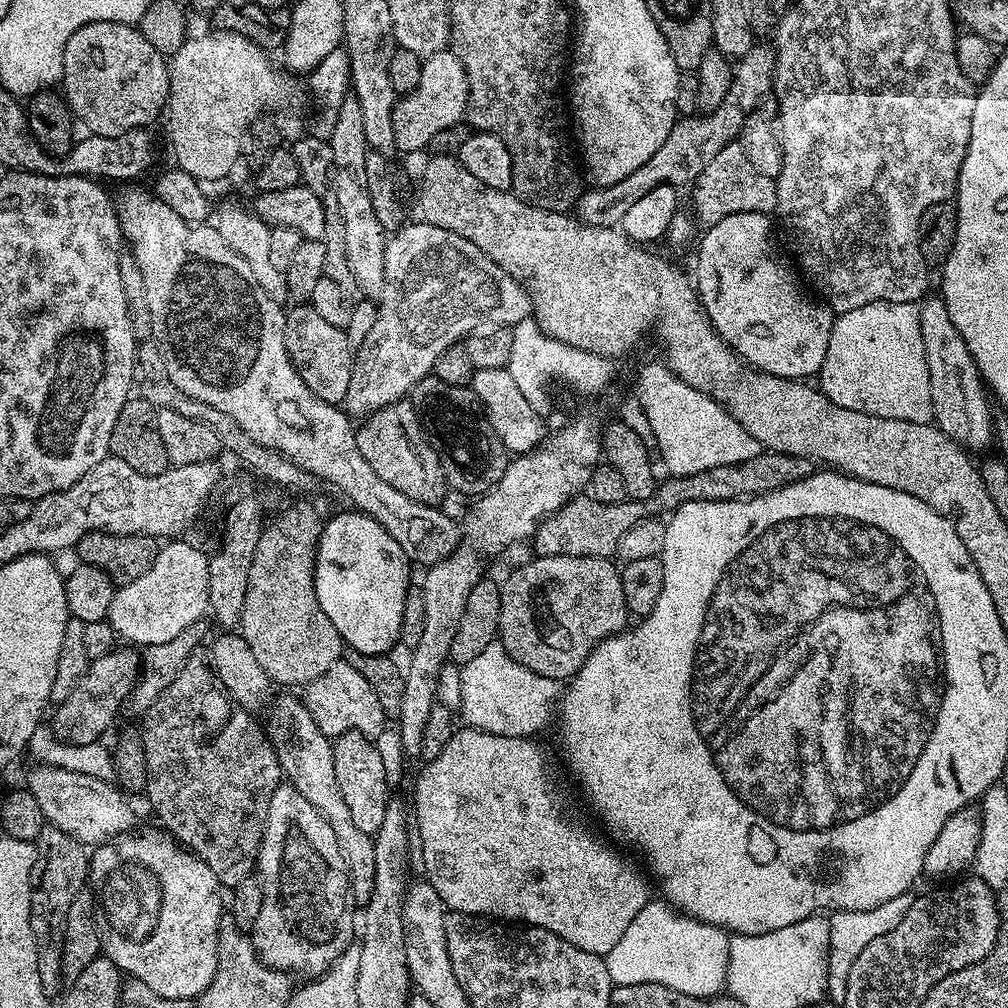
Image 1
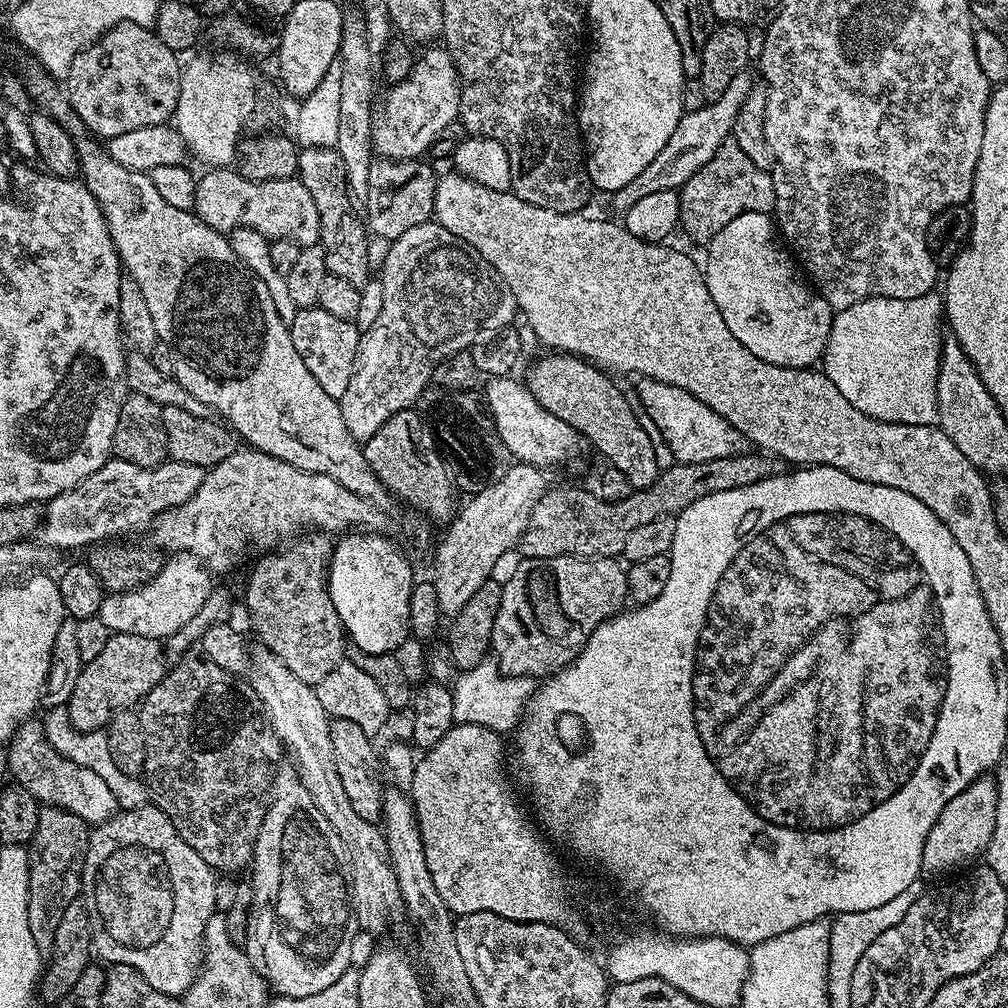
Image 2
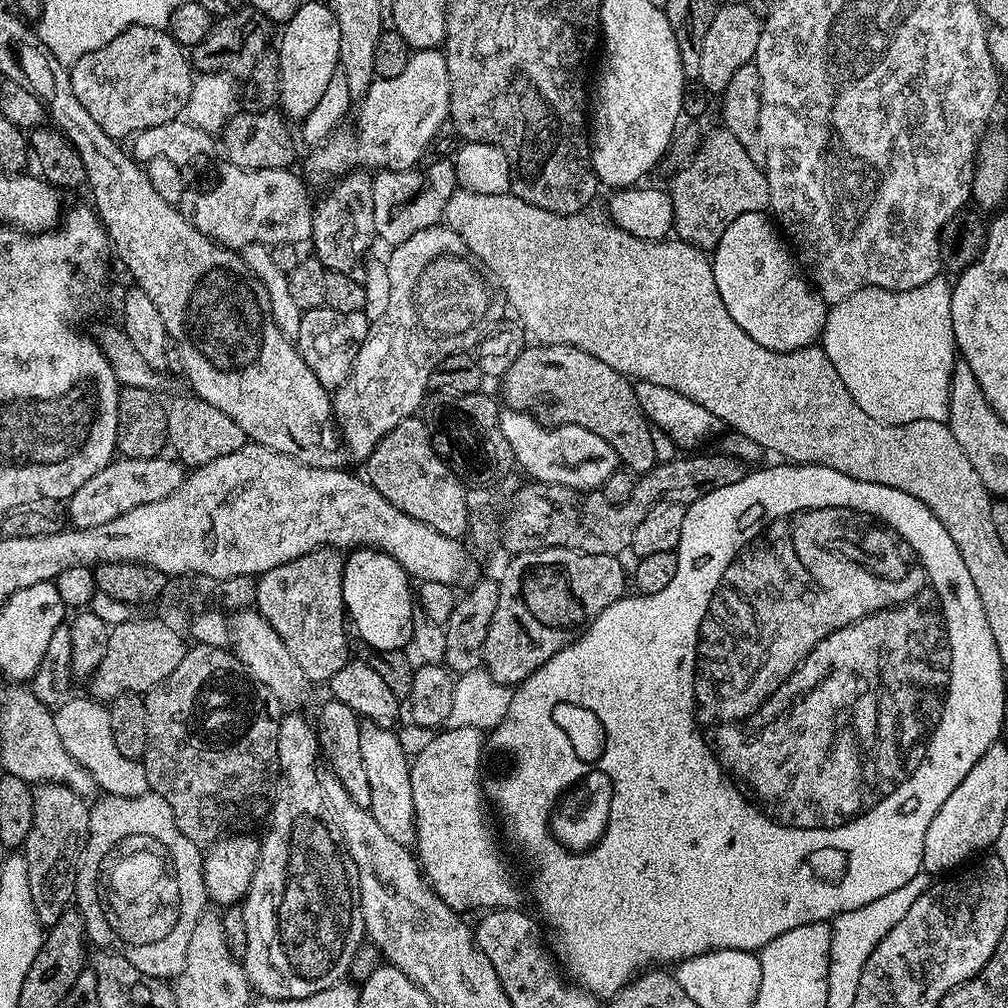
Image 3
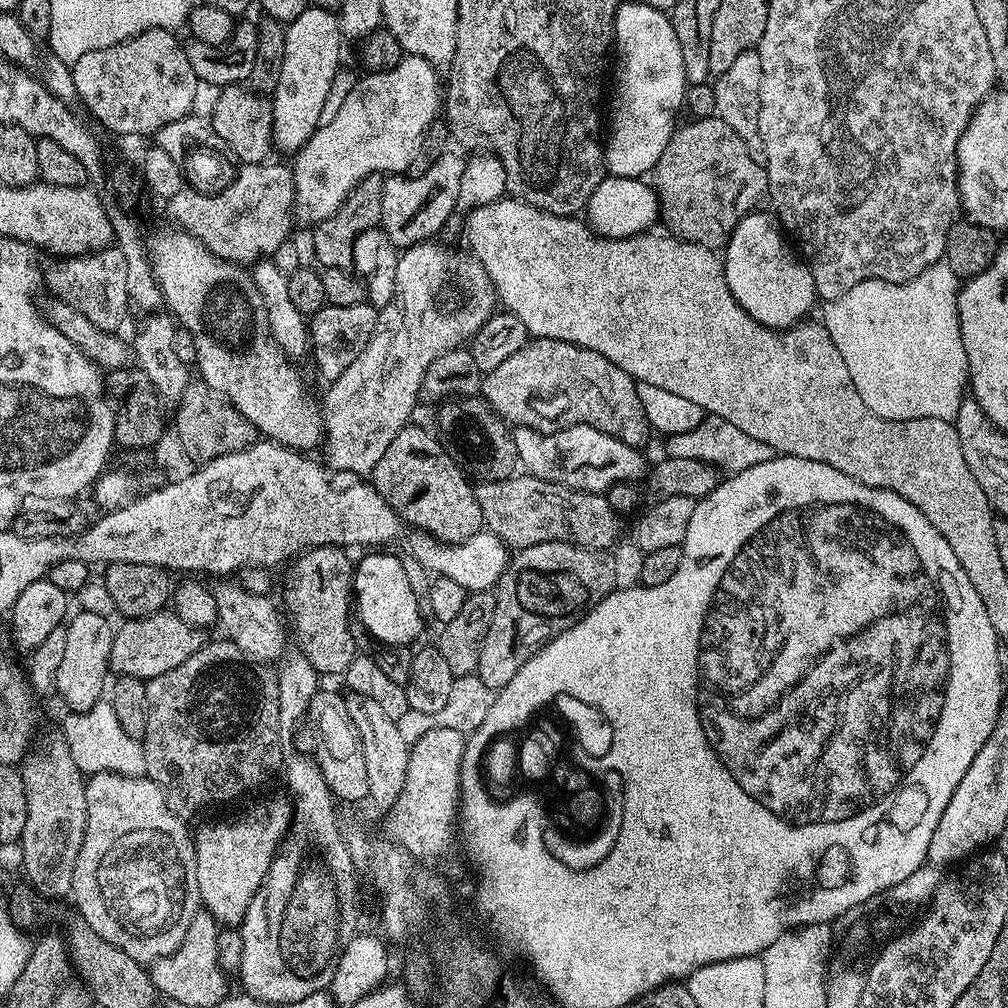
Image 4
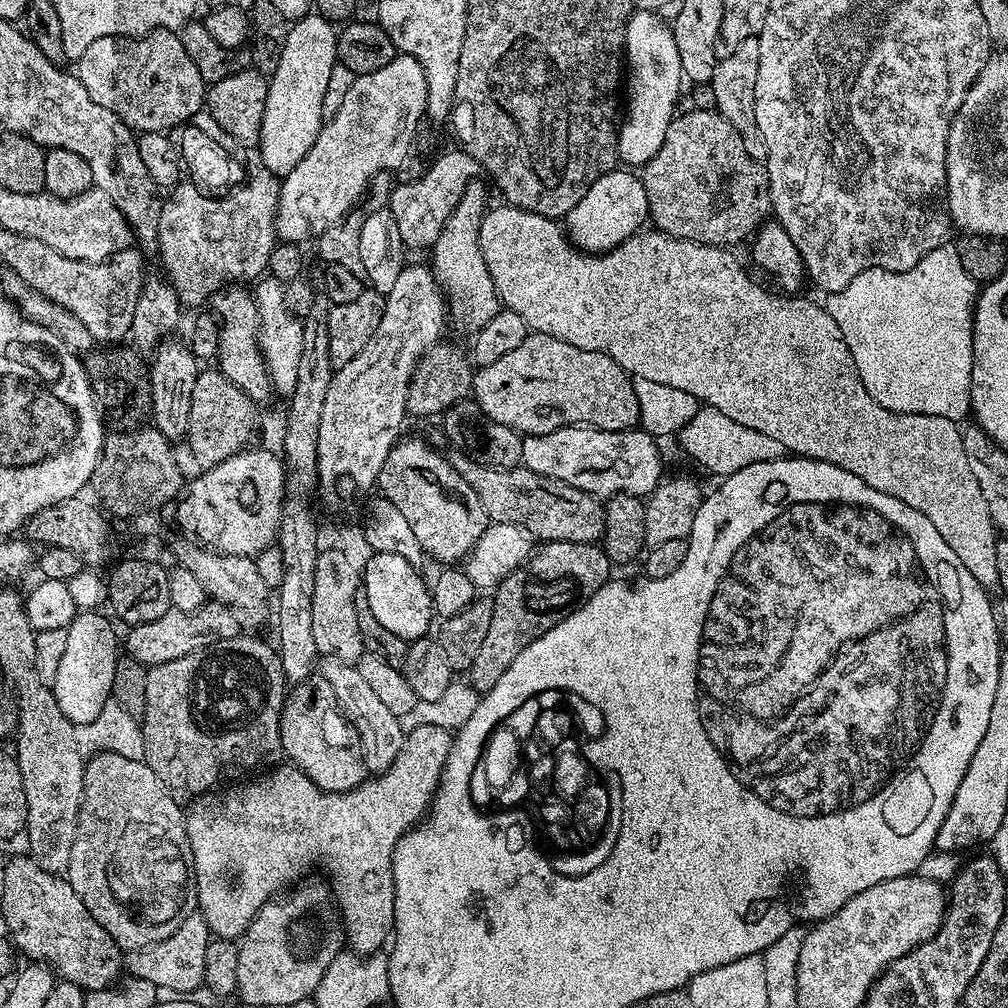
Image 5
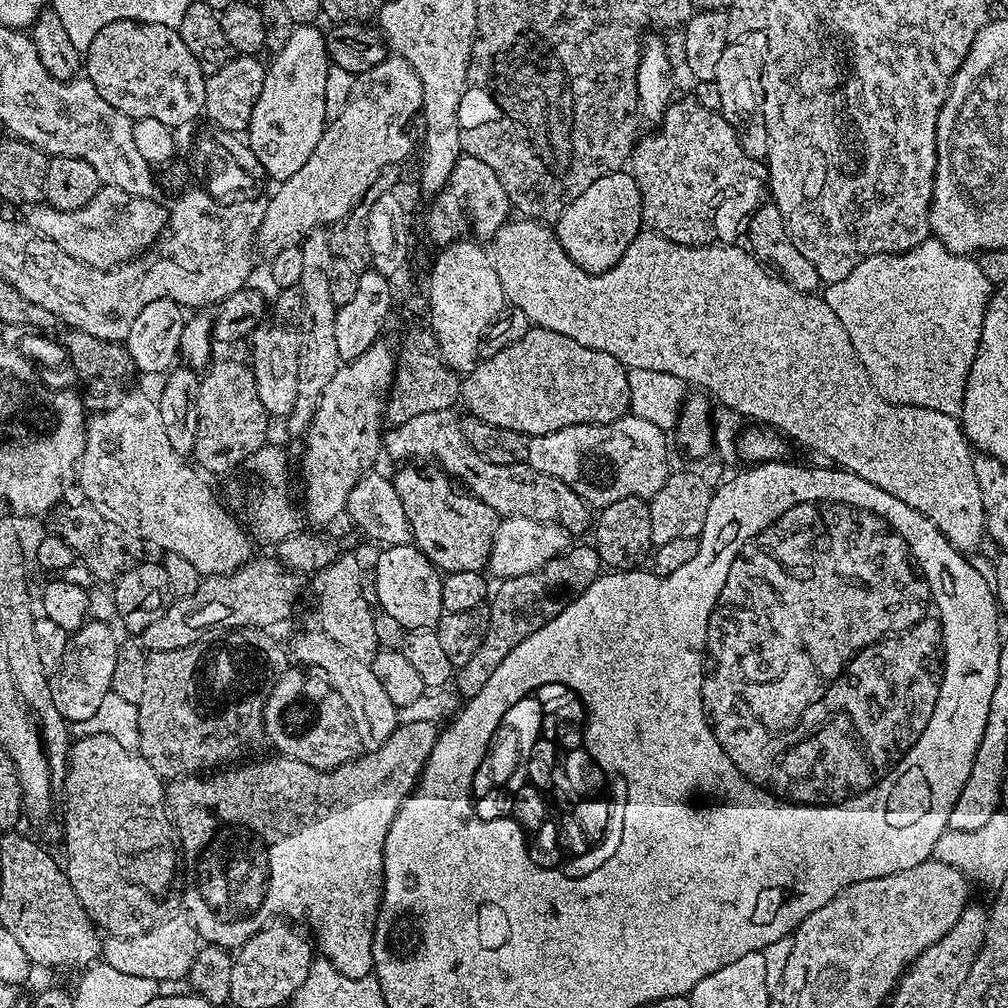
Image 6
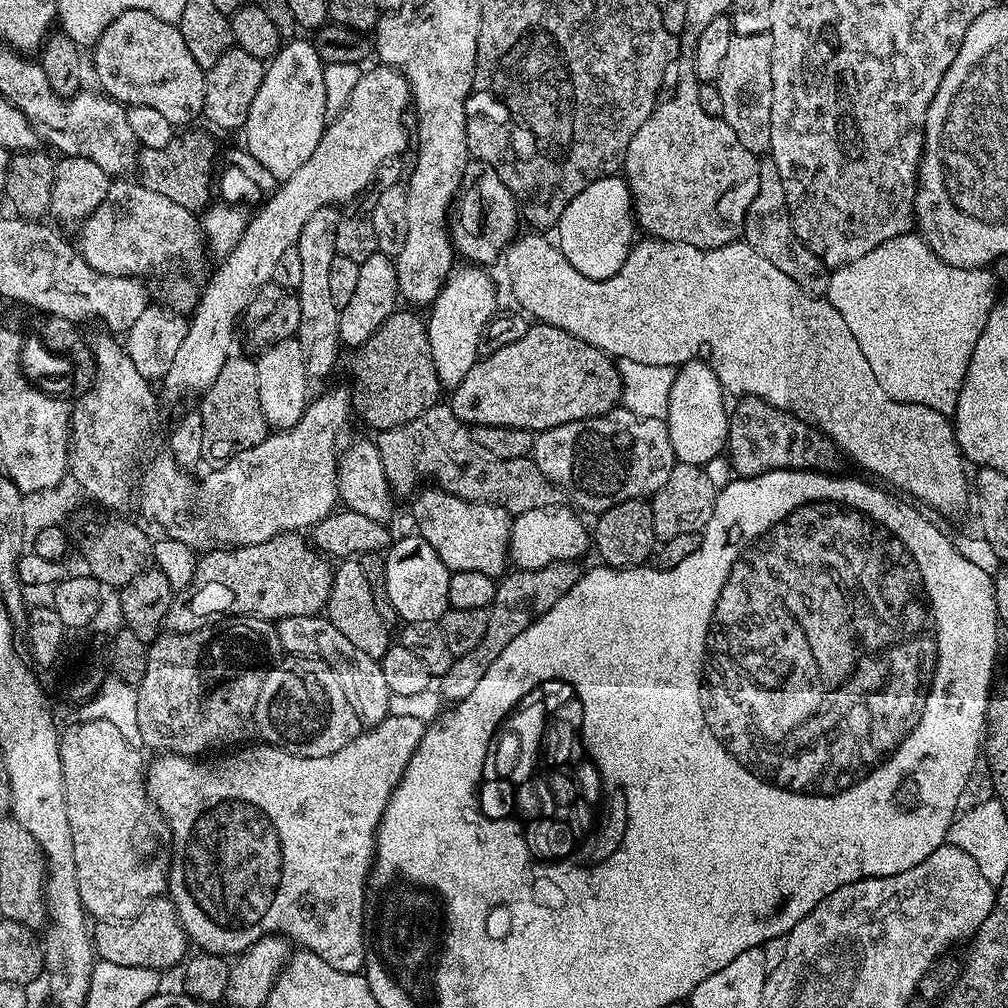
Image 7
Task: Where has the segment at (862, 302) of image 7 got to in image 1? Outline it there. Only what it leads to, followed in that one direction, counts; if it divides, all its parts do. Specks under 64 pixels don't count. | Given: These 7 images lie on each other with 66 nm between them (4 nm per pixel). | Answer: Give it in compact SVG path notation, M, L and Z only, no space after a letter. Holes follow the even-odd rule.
M874 302L870 306L858 306L858 310L839 313L832 321L830 346L826 346L826 358L818 373L818 387L828 395L830 402L846 410L906 422L929 423L933 419L930 370L922 342L919 307L915 303Z

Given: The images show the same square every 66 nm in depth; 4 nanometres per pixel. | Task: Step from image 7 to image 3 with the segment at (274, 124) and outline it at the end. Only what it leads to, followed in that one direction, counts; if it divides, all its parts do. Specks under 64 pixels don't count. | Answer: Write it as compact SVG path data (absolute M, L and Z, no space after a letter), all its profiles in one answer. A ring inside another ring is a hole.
M301 3L300 8L283 25L278 36L278 51L280 53L280 103L283 115L292 122L303 122L318 106L326 85L338 70L338 18L332 13L331 7L324 4Z

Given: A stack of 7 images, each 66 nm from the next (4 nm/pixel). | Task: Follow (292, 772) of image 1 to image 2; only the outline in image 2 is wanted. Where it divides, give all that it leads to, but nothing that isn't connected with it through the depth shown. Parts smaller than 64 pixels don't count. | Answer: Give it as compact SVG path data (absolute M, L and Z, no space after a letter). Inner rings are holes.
M256 646L250 652L250 676L253 676L254 687L266 719L272 726L272 733L279 738L283 751L290 755L291 763L296 766L298 778L302 778L302 786L310 790L310 798L314 798L314 806L326 814L326 819L330 821L330 826L338 833L338 838L342 838L346 863L350 869L350 895L352 898L352 914L355 923L361 929L368 932L380 932L388 924L388 919L395 914L396 908L401 907L400 886L392 865L392 858L388 843L384 837L379 823L360 817L350 806L350 797L346 795L346 790L342 786L342 778L338 774L338 766L334 762L334 742L332 741L332 725L328 713L322 710L322 702L318 702L318 694L313 685L302 682L283 662L274 655L269 648Z

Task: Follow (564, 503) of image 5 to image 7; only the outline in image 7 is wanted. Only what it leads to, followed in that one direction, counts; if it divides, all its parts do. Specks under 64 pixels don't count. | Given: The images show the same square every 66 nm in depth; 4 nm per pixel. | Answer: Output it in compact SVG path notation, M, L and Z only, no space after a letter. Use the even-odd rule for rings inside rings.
M437 402L432 408L418 414L418 418L402 426L383 429L377 436L380 437L375 437L374 443L381 455L388 485L397 497L411 497L421 487L420 480L430 480L426 482L434 482L435 487L443 492L463 500L472 500L476 504L493 504L506 509L509 514L557 503L556 485L548 481L542 470L538 470L535 460L528 456L509 460L487 456L472 441L469 425L459 420L447 403Z

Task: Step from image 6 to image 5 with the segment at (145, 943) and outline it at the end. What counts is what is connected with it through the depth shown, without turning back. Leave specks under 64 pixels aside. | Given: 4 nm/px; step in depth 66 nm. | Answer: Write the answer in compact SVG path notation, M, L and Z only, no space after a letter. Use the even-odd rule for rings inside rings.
M199 914L185 915L180 922L180 928L174 934L170 934L170 938L166 938L157 944L151 944L148 948L137 948L129 951L126 956L127 971L132 971L131 975L137 980L145 980L153 984L158 990L166 991L168 994L192 994L196 987L204 984L204 971L206 970L206 950L210 933L208 931L208 923L205 922L203 916Z

